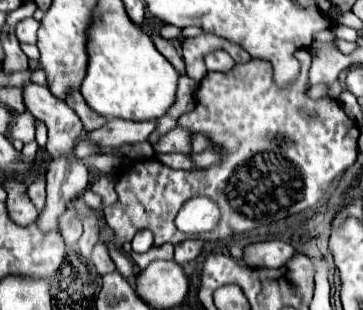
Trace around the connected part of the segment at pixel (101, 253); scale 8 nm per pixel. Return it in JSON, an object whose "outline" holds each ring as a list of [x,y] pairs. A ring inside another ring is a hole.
{"outline":[[[98,241],[94,245],[94,249],[92,249],[92,263],[94,263],[94,267],[98,269],[100,275],[106,275],[108,271],[114,271],[116,269],[114,267],[114,261],[110,259],[108,249],[106,249],[106,245],[102,241]]]}

